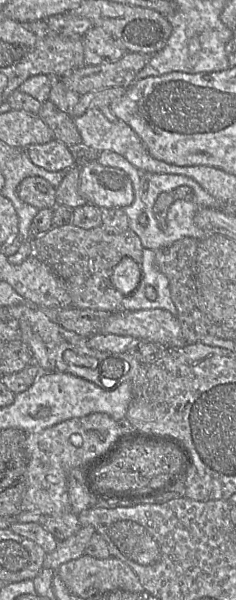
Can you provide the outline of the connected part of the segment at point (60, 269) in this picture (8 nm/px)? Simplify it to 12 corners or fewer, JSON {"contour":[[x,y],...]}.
{"contour":[[52,227],[34,255],[71,306],[115,313],[128,297],[111,282],[123,258],[141,268],[131,230]]}

